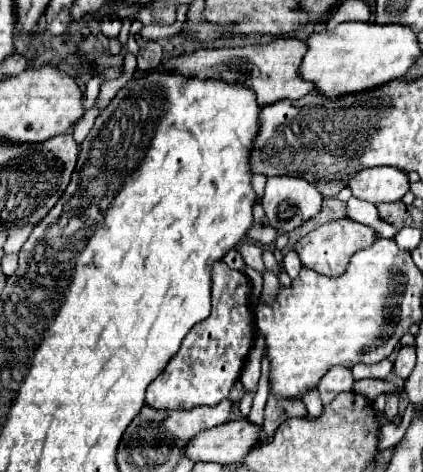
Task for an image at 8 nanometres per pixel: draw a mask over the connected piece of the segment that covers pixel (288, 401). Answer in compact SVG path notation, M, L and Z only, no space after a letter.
M269 394L269 400L265 406L265 422L263 422L267 436L271 438L277 426L285 422L289 416L307 416L303 400L301 398L281 398L281 396Z

